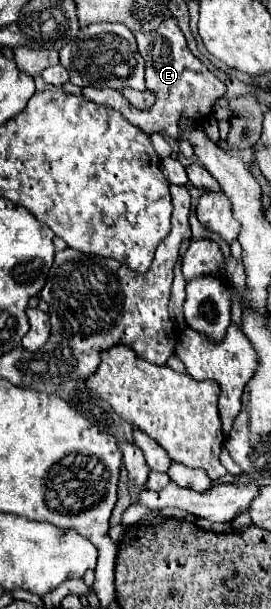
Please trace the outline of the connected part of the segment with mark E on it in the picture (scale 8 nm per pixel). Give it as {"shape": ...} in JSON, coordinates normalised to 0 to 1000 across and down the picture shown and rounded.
{"shape":[[[620,28],[613,34],[598,34],[576,51],[554,51],[554,54],[509,51],[502,67],[509,67],[517,90],[539,100],[539,143],[583,156],[568,176],[554,182],[509,182],[502,176],[465,169],[443,149],[421,149],[421,146],[303,146],[303,156],[347,169],[443,182],[480,202],[494,202],[494,209],[517,209],[539,218],[598,215],[657,228],[657,218],[664,218],[657,195],[672,189],[708,199],[731,199],[731,195],[753,199],[760,192],[775,192],[790,166],[834,153],[834,140],[782,117],[768,117],[731,94],[716,94],[694,84],[686,61],[642,28]]]}

